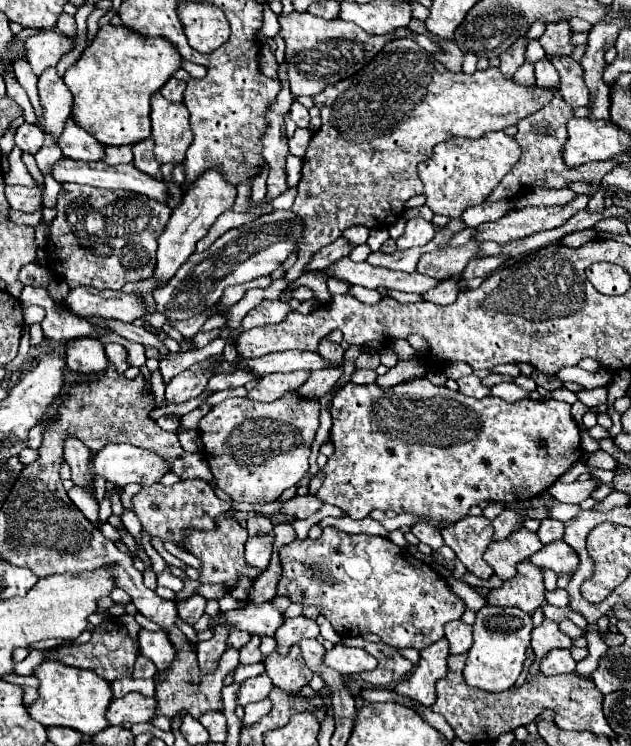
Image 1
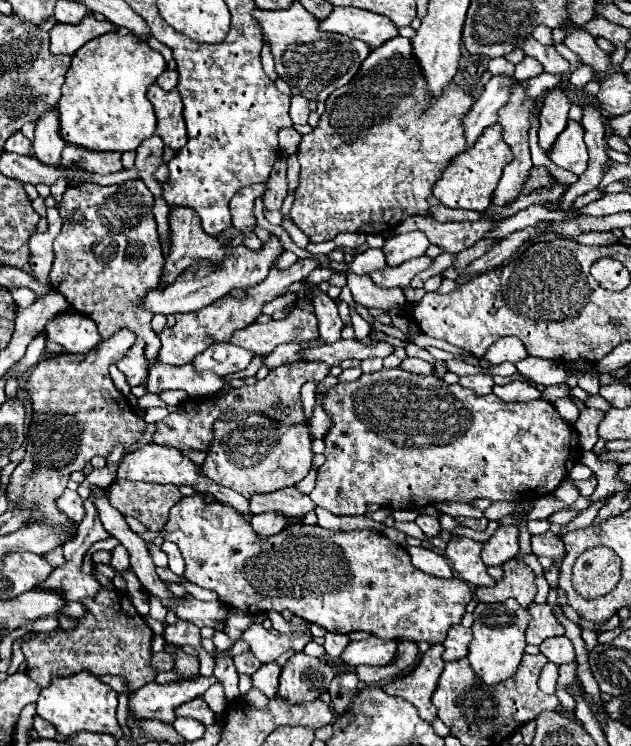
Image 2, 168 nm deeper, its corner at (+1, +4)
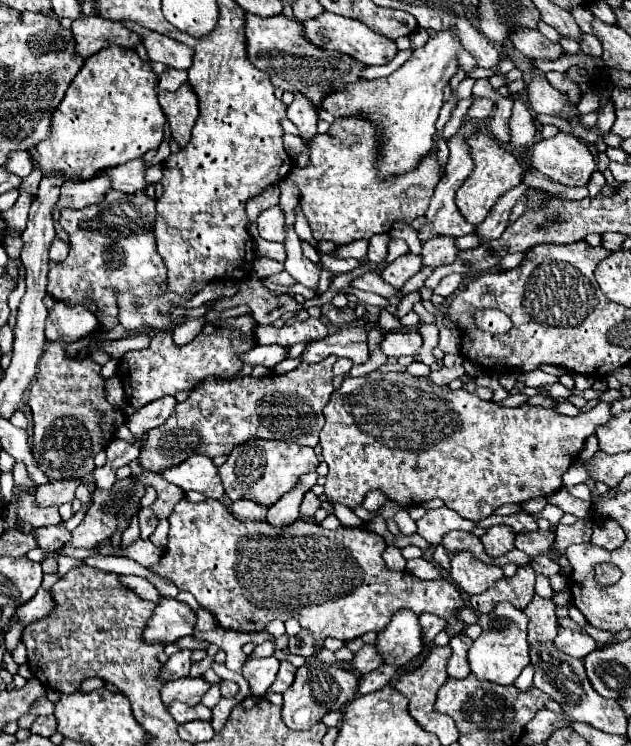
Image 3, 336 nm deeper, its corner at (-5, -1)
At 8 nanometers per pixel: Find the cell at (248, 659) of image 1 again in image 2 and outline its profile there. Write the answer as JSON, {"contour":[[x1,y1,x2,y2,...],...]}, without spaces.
{"contour":[[190,678,188,682,172,682,172,684,146,684,144,688,130,694,130,710,136,718,162,720,172,724,176,720,174,708,198,698,208,690,216,678]]}

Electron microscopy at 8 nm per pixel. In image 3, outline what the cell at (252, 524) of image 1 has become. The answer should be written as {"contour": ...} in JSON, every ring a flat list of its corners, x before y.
{"contour":[[188,457,180,465,164,469,160,475,162,479,178,485,182,491,198,491,212,499,224,497,224,489,218,479,218,467,212,463,210,457]]}

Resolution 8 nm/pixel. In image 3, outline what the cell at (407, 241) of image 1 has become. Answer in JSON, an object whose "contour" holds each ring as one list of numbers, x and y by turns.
{"contour":[[408,251,386,265,386,269,382,271,382,279,386,279,390,285,400,289,414,273,420,271,420,267,422,267,422,257]]}

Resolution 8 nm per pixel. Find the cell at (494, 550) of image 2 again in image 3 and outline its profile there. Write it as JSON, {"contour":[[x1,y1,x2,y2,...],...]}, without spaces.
{"contour":[[506,525,490,527,486,531,486,535,482,535,482,543,484,543,486,555,490,555,490,557,502,557,502,555,506,555,508,551,514,549,516,531,512,527,506,527]]}

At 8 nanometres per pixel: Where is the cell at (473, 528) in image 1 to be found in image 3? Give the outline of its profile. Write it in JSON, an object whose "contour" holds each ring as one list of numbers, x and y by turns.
{"contour":[[460,551,454,555,450,575,454,583,468,595,484,593,488,587,494,587,494,583,504,577,500,567,486,565,484,561,474,557,470,551]]}

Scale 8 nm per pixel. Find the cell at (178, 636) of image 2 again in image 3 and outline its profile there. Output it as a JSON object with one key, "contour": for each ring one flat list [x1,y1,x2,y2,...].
{"contour":[[180,649,178,653,170,655,170,659,168,659,168,663,164,665,160,677,162,677,164,681,172,681,172,679,186,677,188,671,190,671,190,663,192,663,192,661,190,661,190,655,192,655,190,649]]}

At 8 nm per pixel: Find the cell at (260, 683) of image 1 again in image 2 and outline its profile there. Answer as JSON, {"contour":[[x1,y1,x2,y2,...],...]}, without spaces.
{"contour":[[278,662,262,664,260,670,252,676,252,682,258,690,262,690,268,698,274,698,278,692,278,676,282,672,282,666]]}

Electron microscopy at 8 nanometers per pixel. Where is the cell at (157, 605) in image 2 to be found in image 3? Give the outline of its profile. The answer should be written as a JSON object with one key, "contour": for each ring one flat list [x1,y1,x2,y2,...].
{"contour":[[192,636,181,638,177,641,176,645,181,649,190,649,191,651,198,649,207,650,210,643,207,641,197,641,192,639]]}

